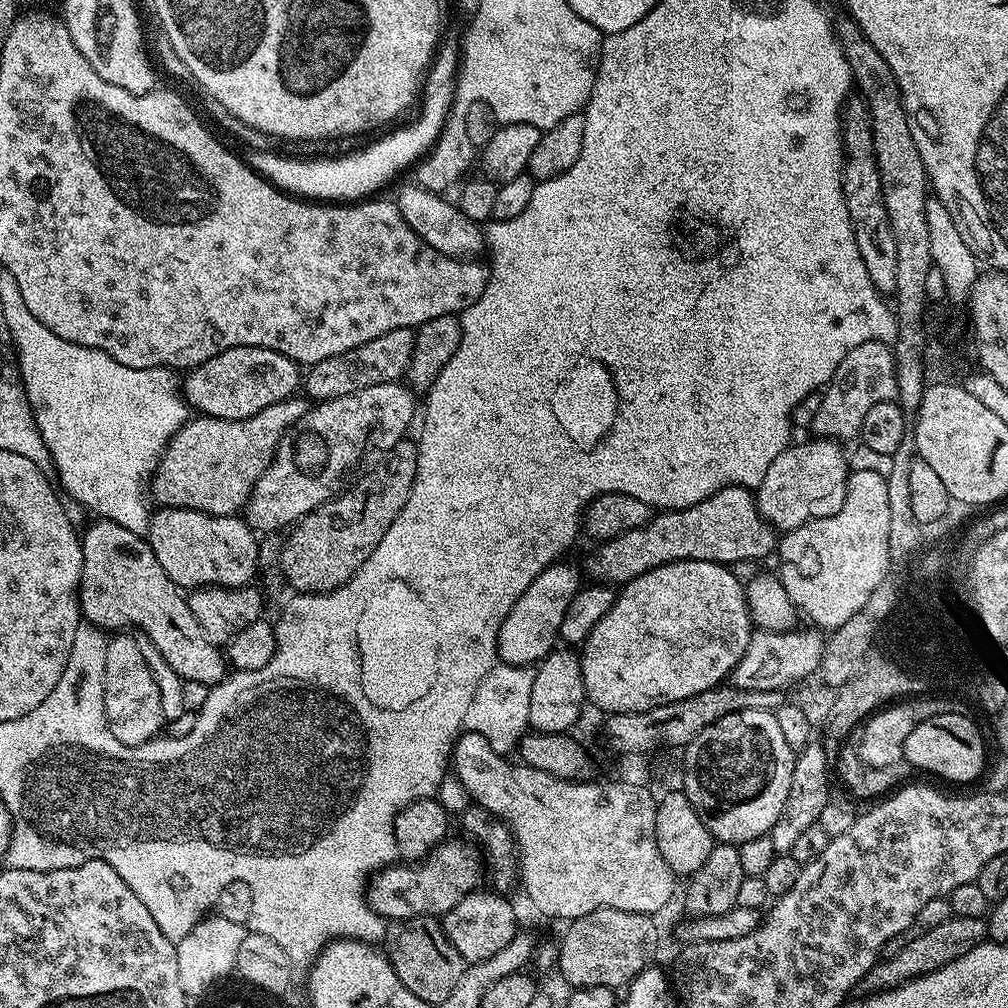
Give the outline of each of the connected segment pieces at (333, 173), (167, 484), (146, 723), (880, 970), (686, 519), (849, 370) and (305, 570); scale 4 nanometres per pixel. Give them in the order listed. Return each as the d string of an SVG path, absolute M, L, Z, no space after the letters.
M445 39L439 45L434 59L426 72L426 83L422 88L422 100L424 96L424 109L420 112L420 117L413 122L409 128L404 128L401 132L396 132L393 136L388 136L385 140L376 140L369 148L364 148L361 152L352 152L349 156L340 156L337 160L295 160L292 156L279 156L276 152L252 152L246 156L246 163L253 172L260 173L270 184L300 198L311 198L316 202L356 202L361 198L371 197L387 180L392 180L407 164L415 165L432 148L437 136L444 125L444 120L449 114L452 105L454 91L454 77L458 72L458 44L452 40Z
M289 398L274 406L266 406L266 410L245 420L219 420L216 416L206 415L189 419L187 424L183 424L172 435L172 440L160 457L160 464L150 481L151 499L155 503L157 500L157 505L166 508L189 508L211 516L231 516L239 513L252 497L258 478L262 478L262 474L276 457L276 447L280 445L280 440L309 412L309 401L304 398L296 399Z
M116 634L109 639L104 675L104 713L108 729L118 742L136 748L153 739L165 727L166 719L162 710L162 698L157 684L158 676L152 673L140 644L128 634Z
M949 917L949 919L939 926L934 926L934 930L928 930L926 934L910 942L902 950L898 950L896 956L881 959L875 964L862 981L862 988L865 993L871 994L877 990L883 990L889 986L905 984L907 980L913 980L926 973L932 973L942 966L949 965L950 962L961 957L962 954L974 949L987 939L987 921L978 918Z
M730 484L728 485L728 487L723 488L722 490L718 490L716 493L714 493L713 496L707 496L707 498L705 498L705 500L703 500L702 502L691 504L689 508L685 508L683 510L661 511L659 514L653 515L652 519L648 521L648 524L646 526L642 526L641 528L632 528L629 532L623 532L622 535L616 536L613 540L601 543L599 545L600 552L598 554L598 560L607 574L607 576L605 576L607 583L613 586L623 586L627 584L629 580L638 578L639 576L646 574L650 570L661 568L662 566L666 566L667 564L673 564L674 562L678 562L679 560L712 560L715 564L723 564L725 566L737 566L736 564L742 563L743 560L760 560L763 558L763 556L770 555L771 552L773 555L774 549L777 547L777 544L777 529L773 528L767 520L764 520L762 518L762 514L758 510L758 506L756 505L756 497L754 495L753 489L743 487L739 484Z
M881 340L862 342L862 346L854 346L854 350L842 358L840 368L828 381L822 406L818 406L818 414L814 414L811 431L817 437L837 442L855 441L860 434L862 418L866 418L870 406L878 400L896 400L897 390L893 349Z
M408 438L401 440L389 455L375 466L369 467L365 471L369 472L365 476L363 473L351 488L315 508L313 512L309 512L287 533L288 541L280 552L280 568L284 571L285 578L296 587L297 593L333 592L334 589L342 587L359 570L362 562L366 562L366 558L370 558L374 550L378 550L378 542L382 542L386 530L390 530L394 518L398 518L398 514L406 506L412 493L412 483L416 481L417 445L413 441L411 444L410 440Z

